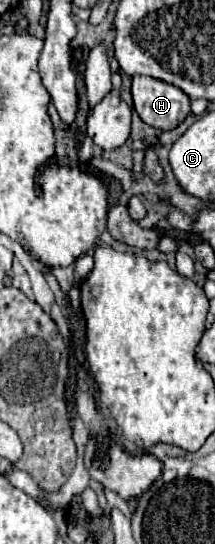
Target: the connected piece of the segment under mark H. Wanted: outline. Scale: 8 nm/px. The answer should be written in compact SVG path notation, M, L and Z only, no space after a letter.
M133 77L131 95L139 117L155 129L171 131L189 115L189 97L181 89L161 83L159 79Z

